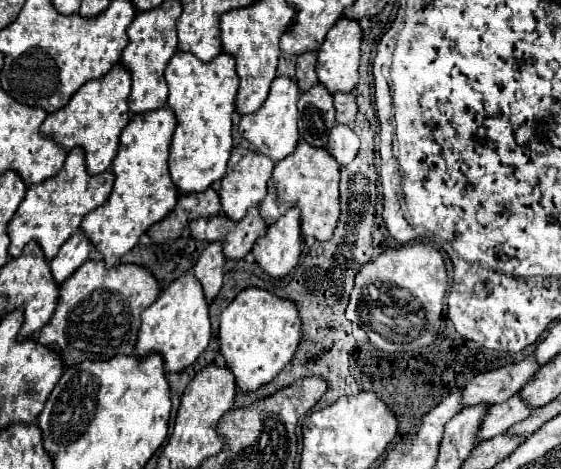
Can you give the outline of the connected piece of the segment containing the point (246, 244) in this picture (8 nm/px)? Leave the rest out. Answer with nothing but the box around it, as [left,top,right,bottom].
[190,207,266,261]

